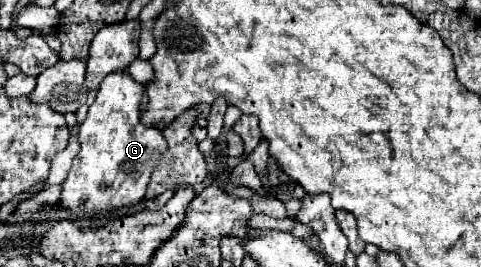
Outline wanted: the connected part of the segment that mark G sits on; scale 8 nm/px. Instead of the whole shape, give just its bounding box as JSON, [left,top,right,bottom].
[59,72,167,218]

